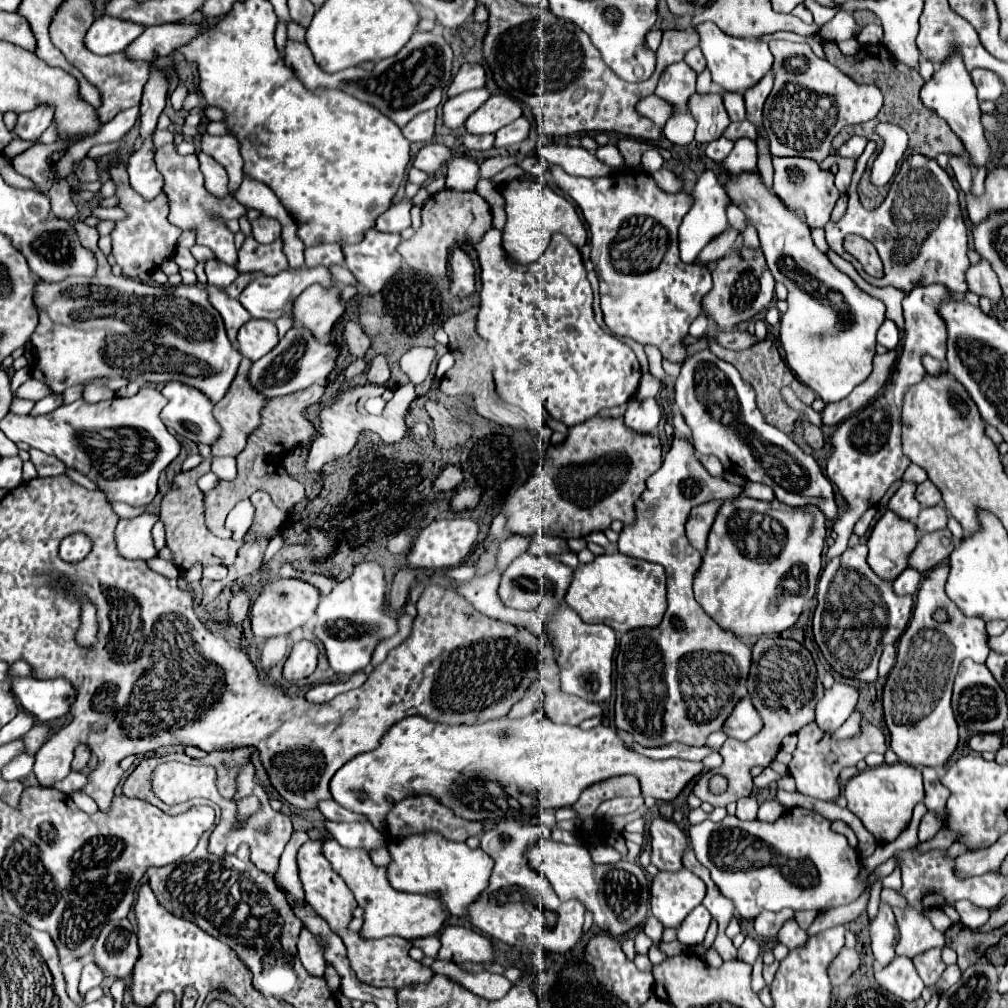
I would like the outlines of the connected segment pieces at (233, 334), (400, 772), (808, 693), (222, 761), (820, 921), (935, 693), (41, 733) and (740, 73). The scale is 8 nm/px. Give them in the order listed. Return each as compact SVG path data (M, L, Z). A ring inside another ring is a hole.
M209 285L207 293L209 293L211 305L221 313L221 317L225 321L225 329L227 329L227 335L229 335L231 343L235 343L239 327L251 319L249 311L243 309L239 299L231 299L223 289L219 289L215 285Z
M537 707L531 715L519 719L491 719L479 725L457 725L445 727L441 723L431 723L419 715L407 717L397 725L389 727L379 741L379 747L347 761L331 779L333 799L353 813L363 813L369 817L373 827L385 829L385 815L401 799L409 795L431 795L441 805L449 807L457 817L469 821L499 821L499 819L529 819L537 817L541 811L571 807L583 789L617 775L635 775L641 785L643 797L653 797L657 801L675 799L681 789L703 771L703 763L683 761L683 759L663 759L653 761L637 751L625 749L617 733L607 725L597 725L583 731L575 725L555 723L545 717L545 711Z
M761 637L753 645L747 689L749 689L751 703L755 705L757 713L763 719L763 729L749 741L727 739L723 743L723 747L719 749L719 753L723 757L723 765L719 769L703 771L697 777L693 793L701 801L711 803L713 807L727 807L731 801L749 797L753 793L751 767L755 767L755 765L767 767L775 759L783 737L797 733L801 727L805 727L807 723L811 723L815 719L813 717L815 705L823 697L823 685L817 681L817 667L815 667L811 653L795 639L783 639L783 637ZM715 773L723 773L729 779L729 787L721 795L713 795L707 789L707 783Z
M241 747L241 749L233 749L233 751L213 751L202 758L201 762L215 767L217 771L216 786L230 788L230 795L234 796L237 792L235 783L237 765L247 763L251 757L251 751L253 749L249 749L249 747Z
M867 889L865 895L861 895L861 897L859 897L853 905L849 905L849 907L837 907L837 909L829 909L829 911L819 913L819 915L815 917L815 921L809 925L807 933L809 933L809 935L817 935L817 933L823 931L823 929L851 923L853 919L857 919L857 917L865 911L867 901L869 901L869 889Z
M941 563L921 581L921 587L915 597L913 615L909 619L907 629L903 631L903 635L897 641L897 661L895 661L893 669L889 671L887 681L883 685L883 715L885 715L889 735L891 735L889 745L897 753L899 759L903 759L905 763L909 763L917 769L919 767L943 767L945 761L955 751L959 737L957 737L957 721L955 721L955 715L951 709L953 679L955 679L957 669L963 659L969 657L975 663L985 663L985 659L989 655L989 647L987 647L989 635L985 631L985 621L965 617L957 609L957 605L953 605L953 601L949 601L949 597L943 593L947 575L949 575L949 567L947 567L947 563ZM939 607L945 609L945 613L949 617L945 623L939 623L933 619L933 613Z
M35 725L25 737L23 737L23 741L25 741L25 745L27 745L27 753L29 755L35 755L37 753L37 749L49 739L49 735L53 735L53 733L57 733L59 729L49 729L47 725Z
M713 23L699 25L697 33L701 37L701 51L703 51L705 59L707 59L707 69L711 71L711 79L723 91L745 93L745 89L753 87L771 69L771 65L773 65L773 55L769 51L767 43L749 41L749 39L737 39L737 37L725 35Z

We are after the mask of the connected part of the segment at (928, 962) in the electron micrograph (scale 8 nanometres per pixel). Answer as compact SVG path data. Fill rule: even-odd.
M931 949L931 951L923 953L923 955L917 955L917 957L913 959L913 963L915 963L921 979L925 981L925 985L937 983L939 975L941 975L943 969L945 969L945 963L941 961L941 949Z

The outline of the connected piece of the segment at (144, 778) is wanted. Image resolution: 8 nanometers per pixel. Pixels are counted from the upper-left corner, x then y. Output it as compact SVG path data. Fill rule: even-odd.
M147 757L147 759L143 759L143 761L133 769L133 773L127 777L127 781L123 783L123 795L133 797L133 799L143 799L143 801L155 805L155 807L158 807L168 815L179 814L179 809L185 809L185 804L180 807L179 805L169 807L153 793L153 789L151 789L151 785L149 785L151 771L167 760L173 760L173 757Z

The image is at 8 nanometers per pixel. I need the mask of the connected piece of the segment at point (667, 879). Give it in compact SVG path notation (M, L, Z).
M687 869L659 871L651 881L651 911L665 927L679 927L703 897L705 883Z

